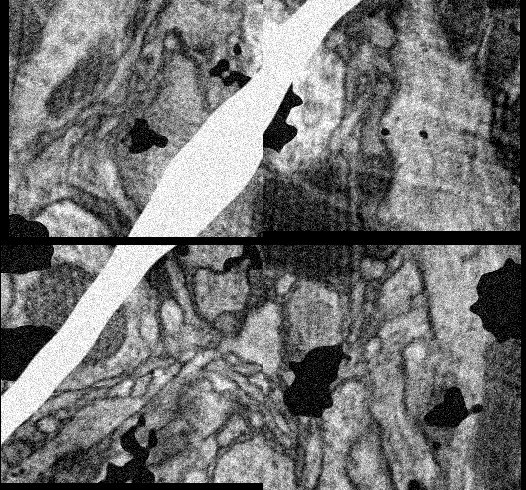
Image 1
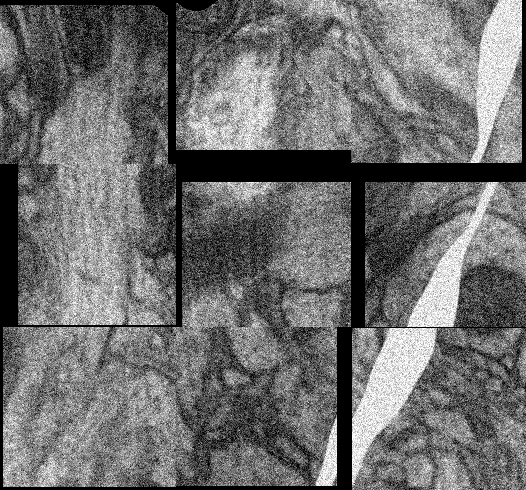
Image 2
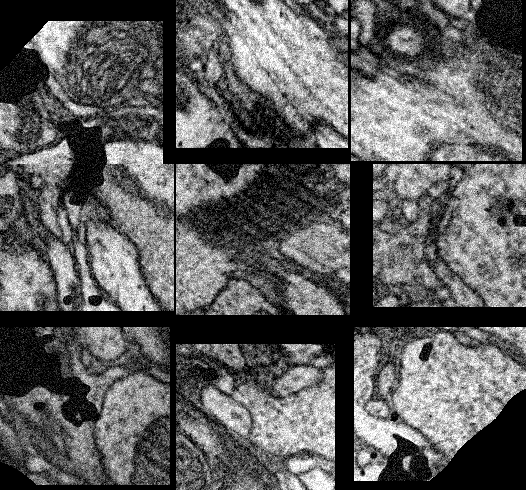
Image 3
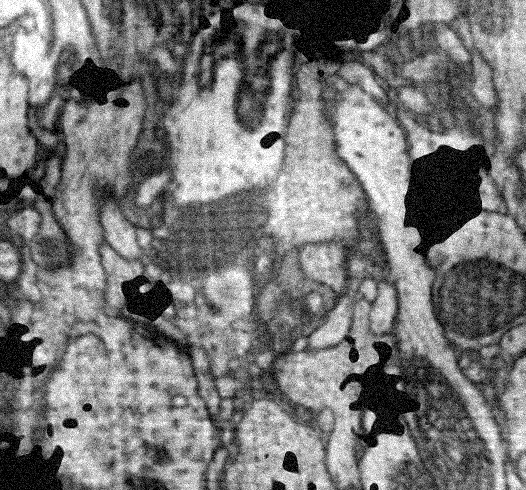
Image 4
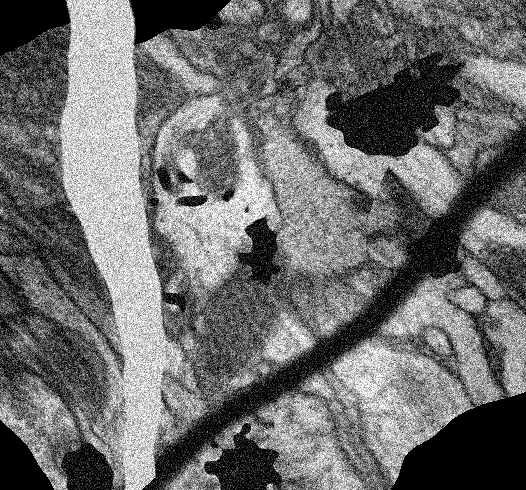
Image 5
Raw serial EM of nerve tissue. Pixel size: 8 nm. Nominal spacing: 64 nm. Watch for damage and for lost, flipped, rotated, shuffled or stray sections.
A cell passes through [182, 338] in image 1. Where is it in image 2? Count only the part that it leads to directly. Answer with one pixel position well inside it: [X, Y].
[327, 345]

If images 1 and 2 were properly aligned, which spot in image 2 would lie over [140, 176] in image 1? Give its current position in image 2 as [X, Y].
[375, 210]

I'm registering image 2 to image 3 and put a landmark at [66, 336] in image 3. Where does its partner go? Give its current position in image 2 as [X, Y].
[443, 132]

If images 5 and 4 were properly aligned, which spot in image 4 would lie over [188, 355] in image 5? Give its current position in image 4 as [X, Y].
[138, 240]

